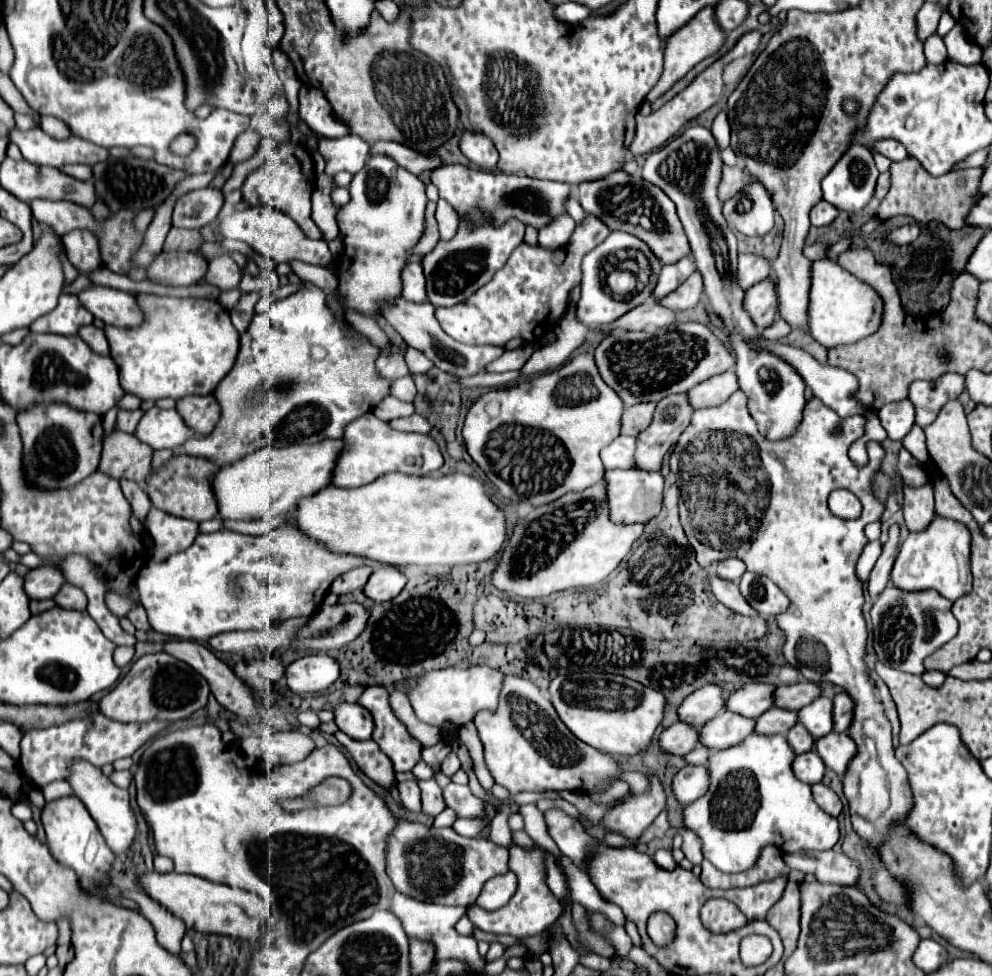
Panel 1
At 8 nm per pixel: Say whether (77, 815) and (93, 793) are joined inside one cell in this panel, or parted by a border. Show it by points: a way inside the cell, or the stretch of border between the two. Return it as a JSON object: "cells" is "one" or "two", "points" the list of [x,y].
{"cells":"two","points":[[75,796],[83,802],[87,811],[89,811],[95,823],[99,826],[99,831],[101,831],[105,838],[105,843],[107,843],[116,856]]}

